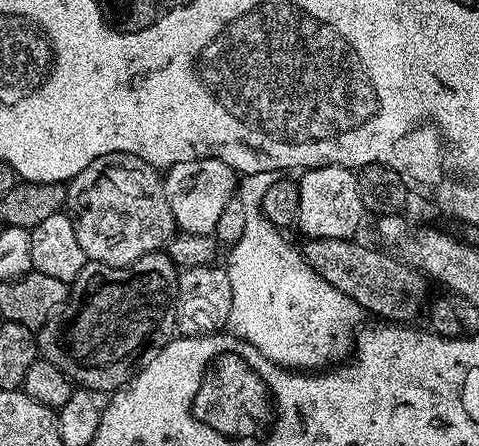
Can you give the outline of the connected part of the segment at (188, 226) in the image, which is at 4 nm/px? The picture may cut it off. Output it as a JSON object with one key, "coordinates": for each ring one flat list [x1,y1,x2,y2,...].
{"coordinates":[[198,157,195,161,184,161,178,165,172,165,170,169,164,170,163,180,165,182,165,194,167,203,171,203,171,213,175,219,178,230,182,233,194,233,200,237,208,237,216,231,216,224,221,217,226,216,225,209,234,200,239,189,239,174,227,163,223,163,214,157]]}

